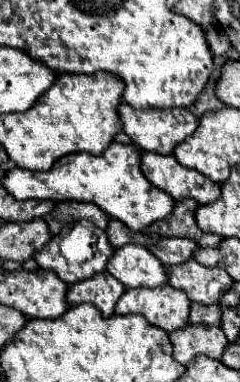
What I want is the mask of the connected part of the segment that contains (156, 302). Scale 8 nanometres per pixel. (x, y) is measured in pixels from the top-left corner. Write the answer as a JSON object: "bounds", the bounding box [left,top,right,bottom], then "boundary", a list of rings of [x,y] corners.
{"bounds":[115,285,191,333],"boundary":[[[171,285],[155,289],[127,289],[115,307],[117,315],[143,315],[151,325],[167,333],[187,327],[191,301]]]}

